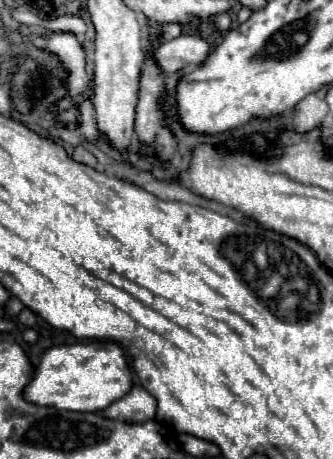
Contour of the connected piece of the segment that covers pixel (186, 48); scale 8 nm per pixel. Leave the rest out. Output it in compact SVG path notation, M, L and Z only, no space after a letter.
M179 36L161 44L153 56L157 58L159 66L171 74L177 70L195 70L203 60L207 60L207 52L211 50L209 42L201 36Z

